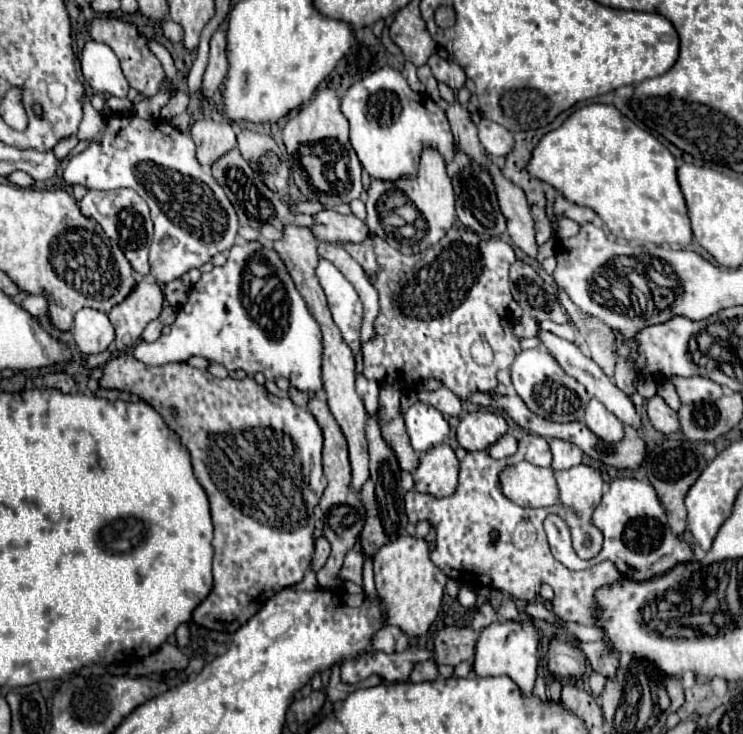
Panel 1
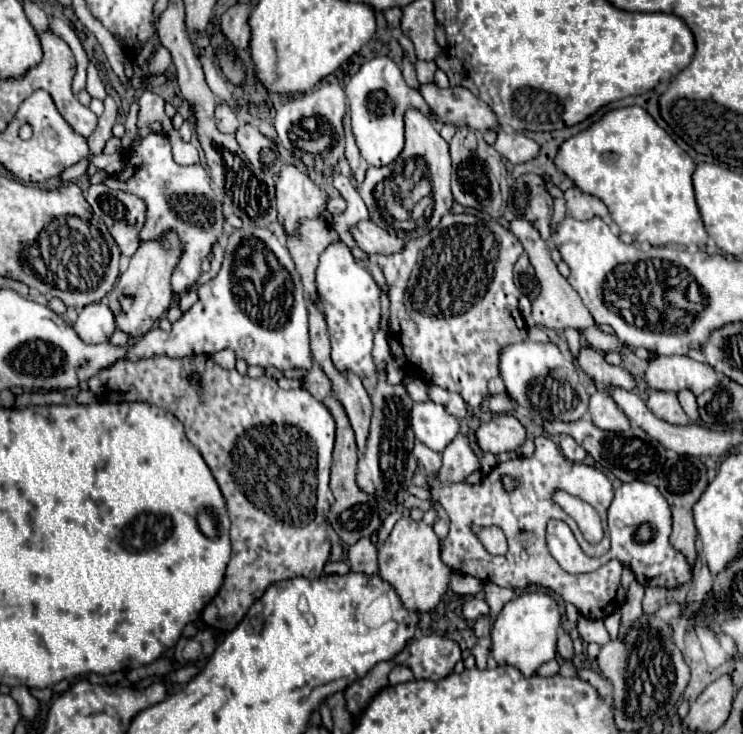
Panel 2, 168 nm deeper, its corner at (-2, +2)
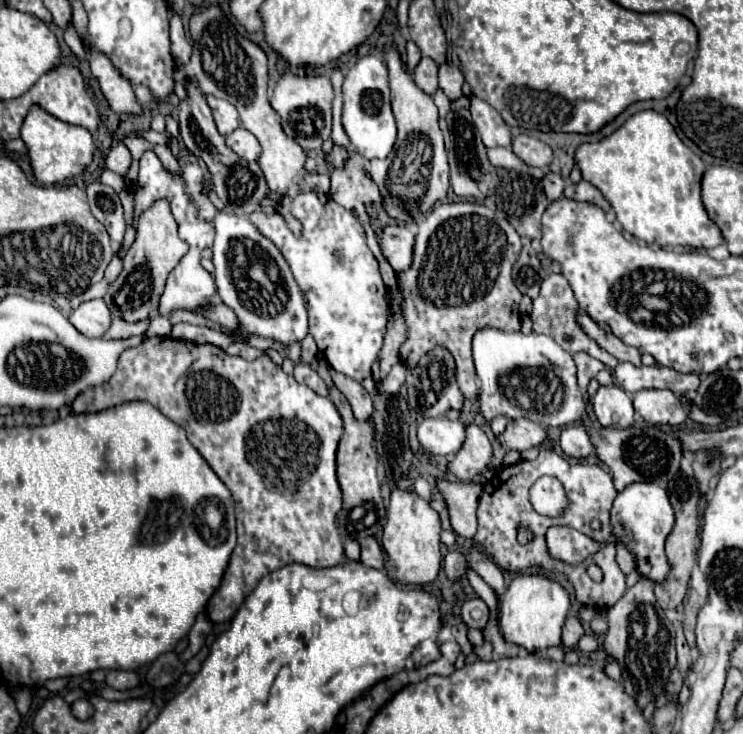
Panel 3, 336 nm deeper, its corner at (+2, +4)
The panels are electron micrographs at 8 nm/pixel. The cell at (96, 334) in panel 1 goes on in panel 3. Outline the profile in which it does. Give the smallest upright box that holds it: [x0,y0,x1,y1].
[70,300,110,338]

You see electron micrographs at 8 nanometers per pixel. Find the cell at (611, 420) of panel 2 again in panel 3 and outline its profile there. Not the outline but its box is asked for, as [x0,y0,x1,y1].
[592,386,634,428]

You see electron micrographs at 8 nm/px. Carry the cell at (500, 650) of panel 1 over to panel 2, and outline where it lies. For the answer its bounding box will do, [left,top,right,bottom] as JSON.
[490,592,560,676]

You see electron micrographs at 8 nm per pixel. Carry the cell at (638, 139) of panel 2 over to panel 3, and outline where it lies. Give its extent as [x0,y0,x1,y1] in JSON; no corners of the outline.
[576,110,724,250]

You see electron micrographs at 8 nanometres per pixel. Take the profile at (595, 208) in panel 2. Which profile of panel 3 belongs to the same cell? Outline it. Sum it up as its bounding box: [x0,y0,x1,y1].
[564,180,610,210]

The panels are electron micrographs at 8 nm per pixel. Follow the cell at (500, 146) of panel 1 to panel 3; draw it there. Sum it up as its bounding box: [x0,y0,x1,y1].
[512,134,554,168]

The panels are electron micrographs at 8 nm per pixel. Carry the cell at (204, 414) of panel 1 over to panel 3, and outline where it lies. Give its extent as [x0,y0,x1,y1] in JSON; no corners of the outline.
[72,336,344,622]

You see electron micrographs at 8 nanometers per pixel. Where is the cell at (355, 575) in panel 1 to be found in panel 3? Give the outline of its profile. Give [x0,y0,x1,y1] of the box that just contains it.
[360,538,386,570]

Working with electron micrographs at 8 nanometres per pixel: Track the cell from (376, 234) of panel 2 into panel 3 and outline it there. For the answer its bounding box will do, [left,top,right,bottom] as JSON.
[380,226,416,272]

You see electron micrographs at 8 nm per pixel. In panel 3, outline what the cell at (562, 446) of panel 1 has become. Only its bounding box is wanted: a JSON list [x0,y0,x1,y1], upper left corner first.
[560,426,594,458]

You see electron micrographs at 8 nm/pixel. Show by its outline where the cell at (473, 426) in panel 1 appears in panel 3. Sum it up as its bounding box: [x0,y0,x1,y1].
[498,418,548,452]

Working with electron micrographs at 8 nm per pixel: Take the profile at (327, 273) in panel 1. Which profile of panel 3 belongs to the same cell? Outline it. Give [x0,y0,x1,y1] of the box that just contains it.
[250,192,388,346]

